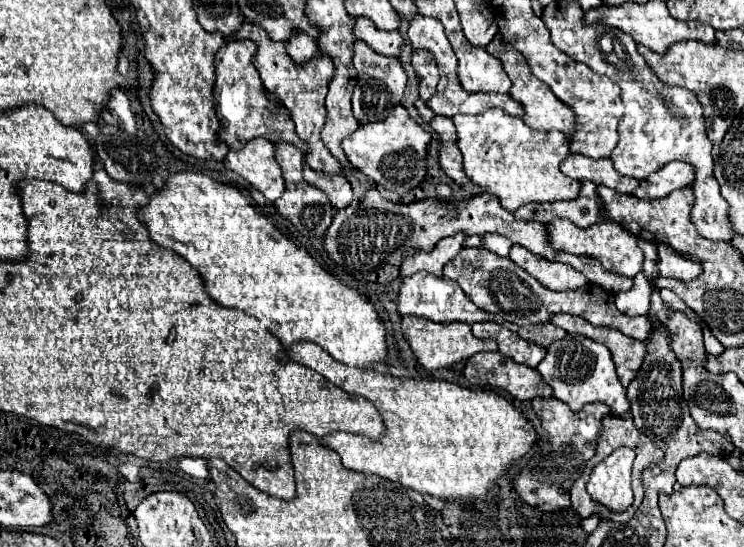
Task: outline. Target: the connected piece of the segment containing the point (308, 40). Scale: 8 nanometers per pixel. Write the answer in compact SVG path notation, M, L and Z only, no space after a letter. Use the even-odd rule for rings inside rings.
M298 31L296 35L292 35L286 41L286 53L290 55L290 59L296 65L304 65L304 63L308 63L308 61L312 61L314 57L320 55L316 39L306 35L306 33L302 33L302 31Z

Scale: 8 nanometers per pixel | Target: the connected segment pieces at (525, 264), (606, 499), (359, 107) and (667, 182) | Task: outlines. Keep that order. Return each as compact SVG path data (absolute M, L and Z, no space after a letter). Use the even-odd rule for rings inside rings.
M512 247L510 259L518 267L528 271L538 283L542 283L544 287L548 287L552 291L574 291L588 283L588 279L580 271L574 271L570 265L550 263L550 261L526 251L524 247Z
M620 447L598 463L588 481L588 495L592 501L610 511L626 511L634 499L631 487L633 462L634 451Z
M354 41L352 53L354 53L352 65L358 71L358 79L356 79L356 87L354 87L354 95L352 95L354 117L358 119L358 123L370 123L370 121L386 119L386 115L390 115L390 111L400 103L400 99L404 95L406 81L408 81L400 59L378 55L364 41Z
M672 161L664 165L660 171L648 175L634 189L638 199L662 199L670 195L670 191L688 187L694 179L694 169L684 161Z

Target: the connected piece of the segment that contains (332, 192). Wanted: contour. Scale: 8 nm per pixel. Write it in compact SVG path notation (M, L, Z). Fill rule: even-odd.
M304 165L304 181L320 191L326 193L330 205L334 209L344 209L350 207L354 203L352 197L352 187L346 179L342 179L340 175L336 177L326 177L326 175L314 175L314 171L310 171L310 167Z

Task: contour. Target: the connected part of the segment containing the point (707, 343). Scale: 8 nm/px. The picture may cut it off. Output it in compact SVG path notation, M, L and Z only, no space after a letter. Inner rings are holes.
M700 321L700 327L702 327L702 335L704 335L704 349L706 349L706 353L710 353L710 355L720 355L720 353L724 351L722 343L718 343L718 339L714 339L714 335L712 335L710 329L706 327L706 323Z

